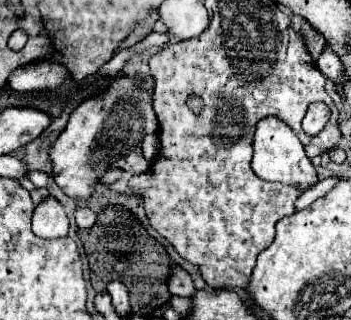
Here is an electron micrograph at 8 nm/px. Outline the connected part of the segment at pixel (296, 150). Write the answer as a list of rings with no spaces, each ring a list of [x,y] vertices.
[[[276,117],[262,119],[262,121],[256,125],[252,171],[254,171],[260,179],[294,185],[294,187],[300,187],[302,191],[306,191],[306,189],[310,189],[310,187],[314,187],[314,185],[318,183],[318,173],[316,173],[314,165],[310,163],[310,159],[306,157],[300,139],[296,137],[296,133],[294,133],[286,123],[282,123],[282,121],[276,119]]]

